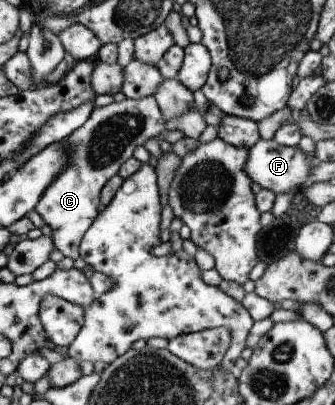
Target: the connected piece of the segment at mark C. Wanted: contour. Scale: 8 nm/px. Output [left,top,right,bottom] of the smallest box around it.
[34,96,184,260]

